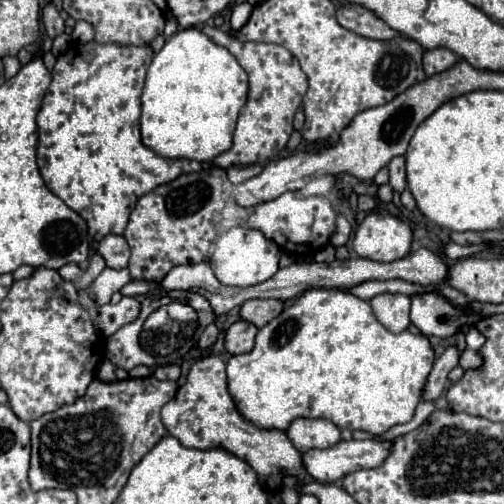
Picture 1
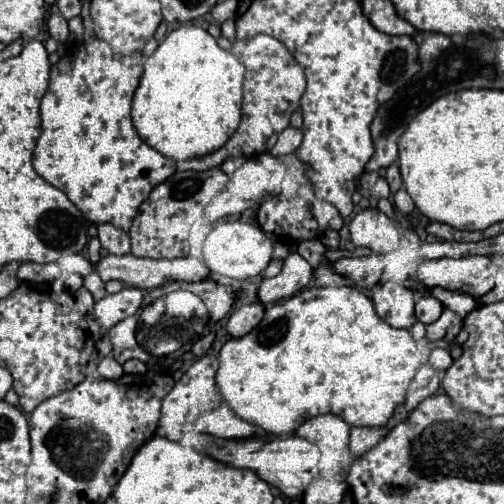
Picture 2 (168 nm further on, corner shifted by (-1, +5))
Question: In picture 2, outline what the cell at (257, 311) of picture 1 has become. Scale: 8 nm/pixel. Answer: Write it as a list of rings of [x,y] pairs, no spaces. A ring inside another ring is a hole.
[[[297,252],[283,260],[283,270],[275,278],[263,278],[259,286],[259,300],[263,304],[275,304],[283,298],[291,298],[309,286],[313,278],[313,268]]]

